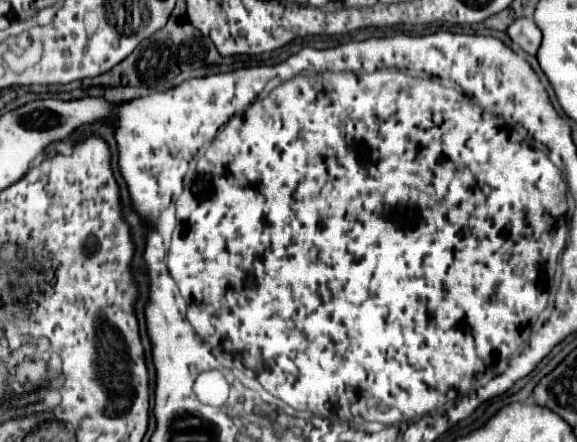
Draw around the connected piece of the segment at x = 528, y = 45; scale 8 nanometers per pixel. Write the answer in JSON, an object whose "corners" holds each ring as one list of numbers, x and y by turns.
{"corners":[[519,18,515,20,509,28,507,28,507,34,509,38,519,44,527,54,537,54,539,46,541,46,541,40,543,40,543,34,541,30,537,28,537,24,531,20,531,18]]}

